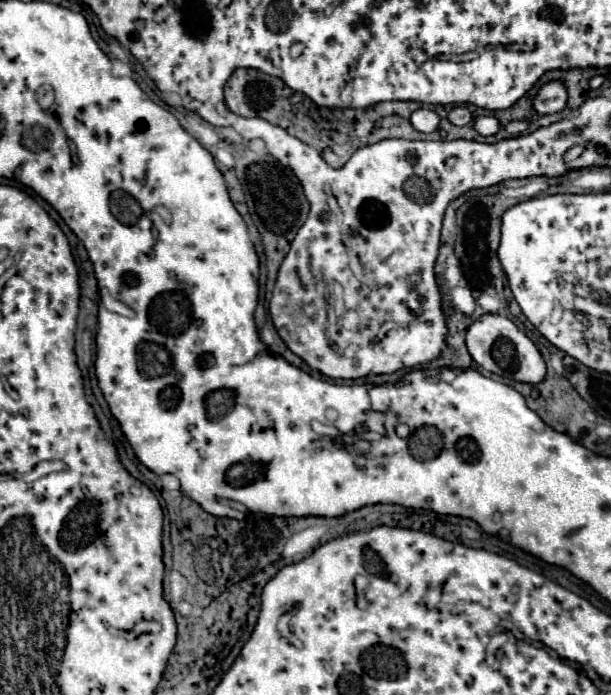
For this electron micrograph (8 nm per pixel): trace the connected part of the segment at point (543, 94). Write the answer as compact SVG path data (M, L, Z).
M550 81L538 91L538 95L534 99L534 111L540 115L550 115L550 113L562 111L566 105L566 99L568 99L568 93L566 93L564 85L560 81Z

